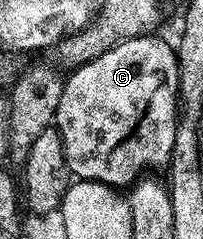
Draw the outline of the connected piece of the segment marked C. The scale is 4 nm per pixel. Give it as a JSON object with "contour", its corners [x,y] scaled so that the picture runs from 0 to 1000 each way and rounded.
{"contour":[[[744,142],[591,176],[320,322],[261,531],[281,536],[305,582],[325,699],[345,707],[350,741],[488,753],[601,795],[685,749],[714,703],[813,707],[833,690],[837,653],[857,640],[867,544],[887,531],[887,322],[862,205],[778,159]]]}

